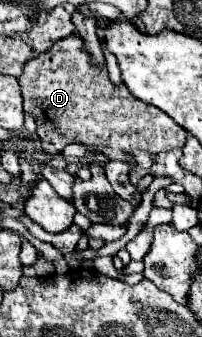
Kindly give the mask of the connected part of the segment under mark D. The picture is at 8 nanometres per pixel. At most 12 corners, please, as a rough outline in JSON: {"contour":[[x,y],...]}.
{"contour":[[80,36],[18,82],[44,152],[182,148],[184,128],[90,64]]}

